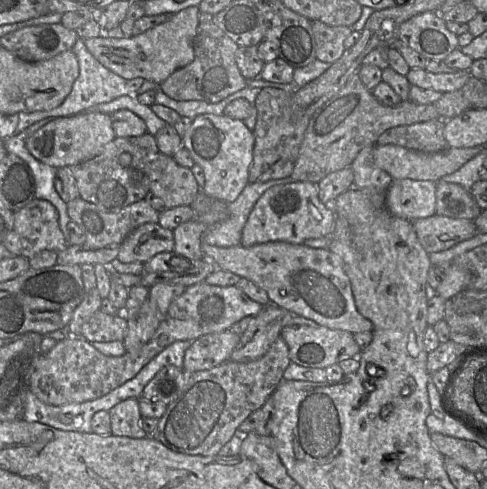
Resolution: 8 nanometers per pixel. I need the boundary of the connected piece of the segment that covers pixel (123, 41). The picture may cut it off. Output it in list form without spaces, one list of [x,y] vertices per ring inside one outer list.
[[[191,6],[181,10],[162,24],[130,38],[111,38],[102,34],[84,39],[88,51],[106,68],[125,78],[137,77],[152,81],[158,86],[174,71],[194,60],[193,42],[197,34],[199,7]]]

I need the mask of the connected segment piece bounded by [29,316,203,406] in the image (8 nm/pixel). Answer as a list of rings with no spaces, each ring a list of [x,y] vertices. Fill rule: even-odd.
[[[165,316],[152,338],[138,350],[121,356],[107,356],[81,336],[67,335],[45,354],[39,354],[32,364],[29,390],[46,404],[59,406],[98,399],[135,377],[157,354],[176,341],[194,341],[203,335],[199,324]]]

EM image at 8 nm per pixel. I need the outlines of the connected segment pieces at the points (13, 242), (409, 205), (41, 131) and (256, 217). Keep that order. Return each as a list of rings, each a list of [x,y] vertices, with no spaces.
[[[36,198],[14,212],[13,226],[2,243],[11,255],[23,256],[27,259],[43,250],[60,252],[69,245],[59,226],[57,209],[49,201]]]
[[[393,180],[385,194],[385,207],[409,221],[432,216],[436,211],[436,183],[430,180]]]
[[[101,112],[82,113],[53,118],[30,135],[25,142],[27,150],[38,161],[55,168],[70,167],[99,155],[116,137],[111,116]]]
[[[294,181],[275,185],[255,203],[242,230],[240,244],[244,247],[272,241],[303,244],[307,239],[330,237],[334,222],[334,209],[319,200],[317,183]]]

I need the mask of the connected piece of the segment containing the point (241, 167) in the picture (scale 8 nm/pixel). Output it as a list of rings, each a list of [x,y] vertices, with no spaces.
[[[201,114],[193,118],[190,127],[182,136],[184,146],[204,173],[204,185],[200,192],[231,203],[236,200],[249,183],[249,169],[253,159],[254,135],[243,120],[224,114]]]

